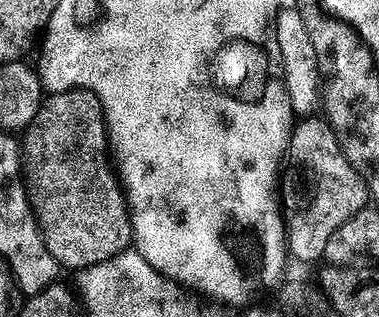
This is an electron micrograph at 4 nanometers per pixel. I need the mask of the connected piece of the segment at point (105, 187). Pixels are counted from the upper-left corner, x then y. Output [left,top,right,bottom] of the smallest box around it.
[25,88,133,270]

